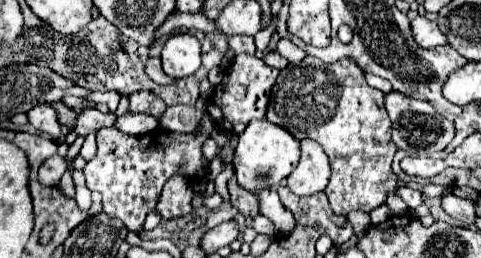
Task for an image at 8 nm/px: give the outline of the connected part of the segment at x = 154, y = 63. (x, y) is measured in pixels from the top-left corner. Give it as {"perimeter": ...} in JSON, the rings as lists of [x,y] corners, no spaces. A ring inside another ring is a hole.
{"perimeter":[[[151,57],[149,61],[147,61],[147,75],[155,81],[155,83],[159,83],[159,85],[171,85],[171,83],[175,83],[177,79],[169,79],[163,71],[161,71],[161,59],[159,57]]]}

